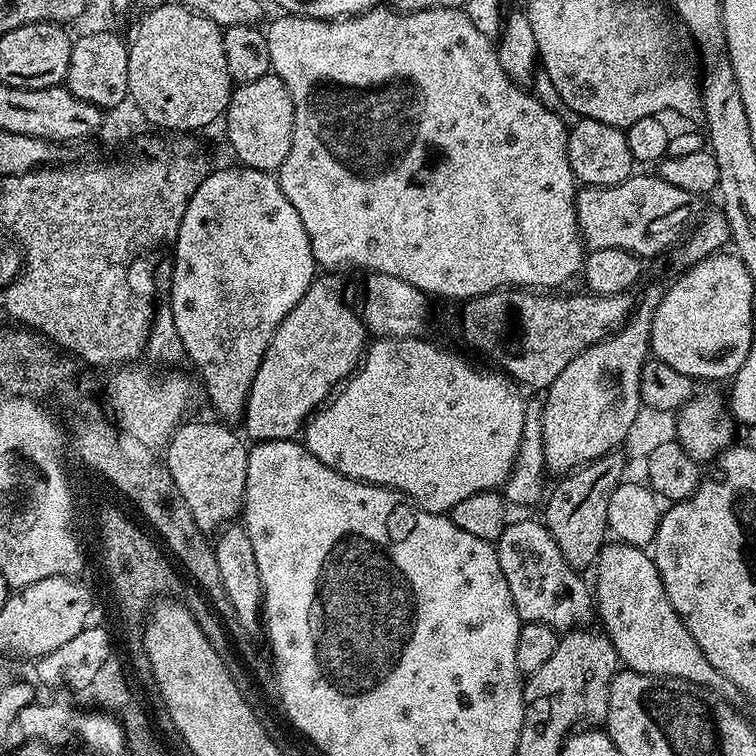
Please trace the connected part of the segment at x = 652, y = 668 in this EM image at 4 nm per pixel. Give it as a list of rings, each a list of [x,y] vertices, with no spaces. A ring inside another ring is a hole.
[[[619,542],[605,543],[596,559],[595,572],[594,608],[625,669],[647,676],[688,680],[712,689],[725,700],[735,701],[741,695],[737,684],[710,666],[682,617],[670,606],[655,559],[645,549]]]

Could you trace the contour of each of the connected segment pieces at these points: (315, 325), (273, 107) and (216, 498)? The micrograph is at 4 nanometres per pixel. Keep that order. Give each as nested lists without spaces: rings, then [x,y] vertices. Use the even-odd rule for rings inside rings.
[[[324,274],[313,280],[302,302],[298,302],[298,306],[286,314],[282,326],[278,326],[262,358],[262,366],[258,366],[258,374],[254,374],[248,400],[244,403],[242,425],[248,431],[249,441],[291,440],[299,437],[308,417],[356,371],[366,351],[364,321],[348,309],[347,302],[340,297],[340,284],[332,276],[335,275]]]
[[[274,74],[233,87],[228,103],[228,144],[239,163],[259,172],[275,173],[290,154],[294,134],[294,102],[286,82]]]
[[[208,420],[188,423],[181,423],[168,441],[166,466],[187,515],[196,521],[203,532],[212,534],[241,515],[249,445],[243,439],[240,441],[228,429],[231,427],[227,423],[211,424]]]

